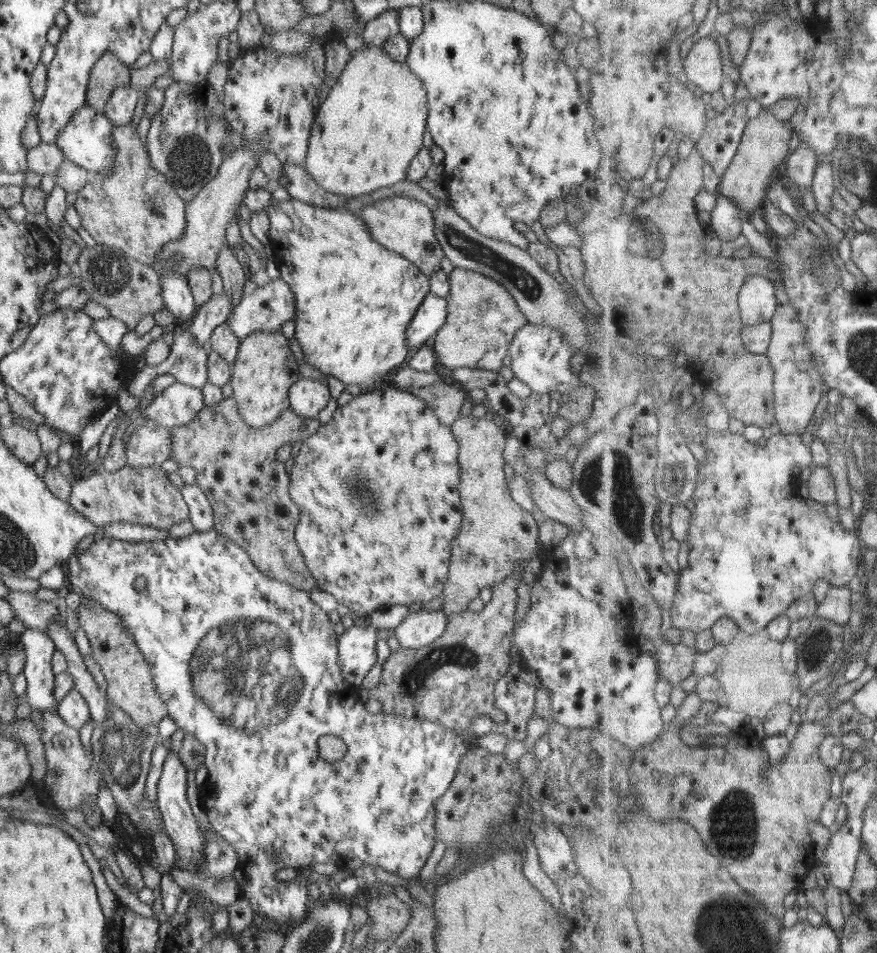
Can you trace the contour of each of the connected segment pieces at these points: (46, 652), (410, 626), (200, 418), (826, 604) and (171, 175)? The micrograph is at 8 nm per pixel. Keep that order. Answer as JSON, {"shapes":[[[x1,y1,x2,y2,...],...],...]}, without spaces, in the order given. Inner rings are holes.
{"shapes":[[[29,627,20,634,20,643,26,655,22,671,28,682,26,696,29,705,42,713,57,714,58,701,54,697,56,675,51,665,56,645,49,635]],[[440,609,431,612,422,610,409,614,394,629,394,636,402,647,424,648,442,635,446,625,446,612]],[[230,396,225,397,217,404,205,407,189,424,170,429,171,458,180,467,187,466,196,470,197,483,208,497,212,513,214,513,214,530,246,551,260,572,308,593,318,587,295,540,300,509,289,495,290,480,285,470,285,464,275,458,278,450,276,446,260,450,260,452,250,448,250,452,248,452,246,444,252,444,252,442,250,440,246,442,244,436,297,436,298,434,305,436,308,431,320,430,321,426,318,419,304,419,287,409,278,415,278,419,270,425,262,429,254,429,243,420,243,416,238,413,236,402]],[[834,585,821,603,818,615,845,625,852,620,853,606,854,592,848,586]],[[176,81,164,90,164,96,163,106,152,117,148,129,146,136,147,151,152,167,164,174,168,184,187,203,193,200,199,190,204,188,204,185,208,184,218,174,224,158,222,147,230,145,230,139,226,132,226,127,229,127,230,124,224,116,223,102,214,100,214,98,206,98,206,92,204,92,204,88,200,88,200,83,188,85]]]}

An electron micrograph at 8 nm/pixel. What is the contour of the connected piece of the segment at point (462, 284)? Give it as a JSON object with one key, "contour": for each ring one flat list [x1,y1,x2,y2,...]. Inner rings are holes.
{"contour":[[455,267,448,275,448,284,450,284,450,291,445,298,447,300,446,323,442,325,434,338,434,352,440,368,445,371,460,367,499,371,502,360,508,354,514,334,529,320,519,309,512,294,502,284,488,276]]}

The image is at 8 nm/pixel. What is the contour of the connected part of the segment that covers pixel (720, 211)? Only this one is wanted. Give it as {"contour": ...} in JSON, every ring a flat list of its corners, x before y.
{"contour":[[720,194,717,210,712,214,712,227,724,241,734,241,744,234,744,218,750,213,730,196]]}

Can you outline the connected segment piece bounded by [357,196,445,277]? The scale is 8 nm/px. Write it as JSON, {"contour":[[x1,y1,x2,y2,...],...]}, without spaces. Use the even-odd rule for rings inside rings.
{"contour":[[404,196,386,198,374,202,372,206,364,206,357,216,362,218,370,236,378,244,382,244,384,248,388,248,396,254,401,254,406,260,416,264,420,272,426,276,429,277,433,272,440,270,440,262,445,254,434,232,431,208,428,208,423,202]]}

